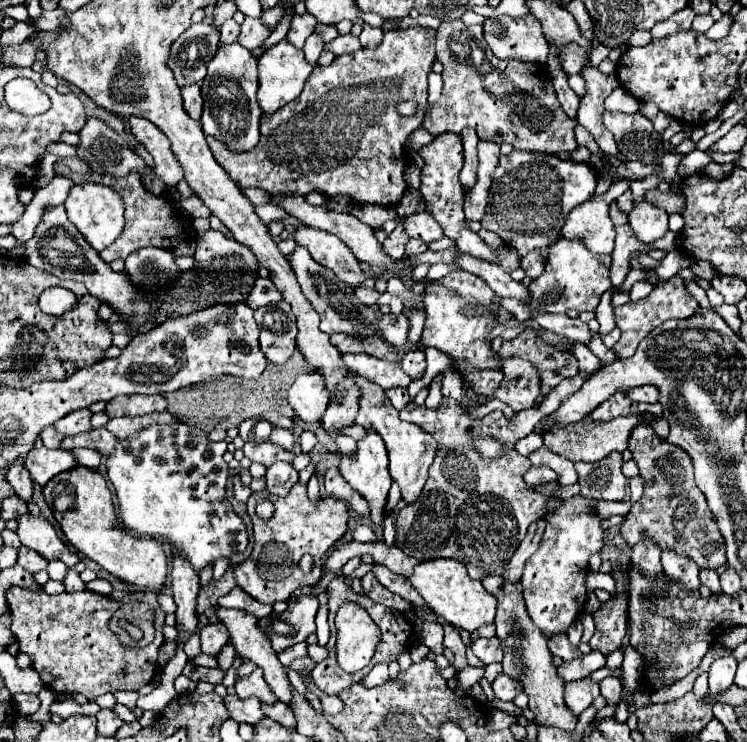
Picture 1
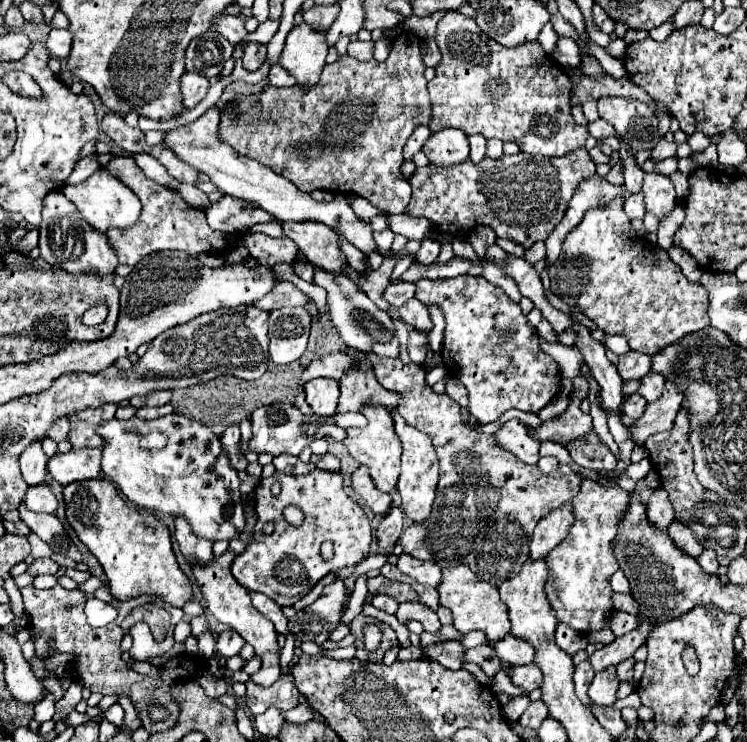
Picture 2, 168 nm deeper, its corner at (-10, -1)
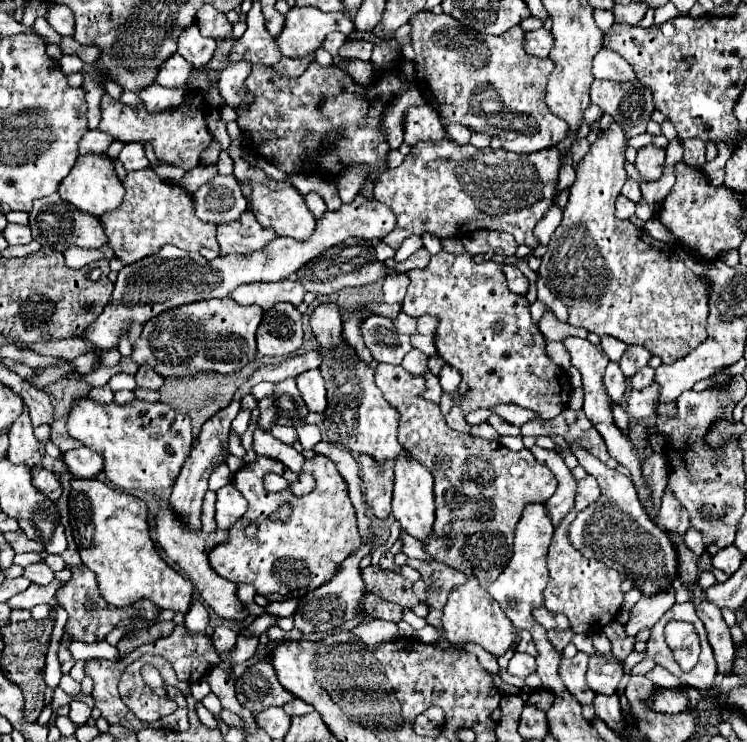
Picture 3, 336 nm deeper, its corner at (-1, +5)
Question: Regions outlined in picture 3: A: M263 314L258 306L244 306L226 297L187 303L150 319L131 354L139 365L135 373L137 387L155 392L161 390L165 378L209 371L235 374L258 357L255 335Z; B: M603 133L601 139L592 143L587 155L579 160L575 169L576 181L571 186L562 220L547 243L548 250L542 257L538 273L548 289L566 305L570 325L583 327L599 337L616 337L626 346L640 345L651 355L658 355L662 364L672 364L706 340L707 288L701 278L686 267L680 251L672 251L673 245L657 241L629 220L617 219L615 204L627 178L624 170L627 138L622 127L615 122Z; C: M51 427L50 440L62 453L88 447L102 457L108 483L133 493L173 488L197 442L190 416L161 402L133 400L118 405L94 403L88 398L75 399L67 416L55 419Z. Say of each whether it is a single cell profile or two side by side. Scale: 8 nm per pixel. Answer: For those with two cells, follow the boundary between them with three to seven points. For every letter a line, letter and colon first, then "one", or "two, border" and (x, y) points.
A: two, border (139, 367), (142, 365), (150, 367), (164, 378)
B: one
C: two, border (67, 416), (65, 421), (67, 432), (73, 438), (76, 438), (82, 446)

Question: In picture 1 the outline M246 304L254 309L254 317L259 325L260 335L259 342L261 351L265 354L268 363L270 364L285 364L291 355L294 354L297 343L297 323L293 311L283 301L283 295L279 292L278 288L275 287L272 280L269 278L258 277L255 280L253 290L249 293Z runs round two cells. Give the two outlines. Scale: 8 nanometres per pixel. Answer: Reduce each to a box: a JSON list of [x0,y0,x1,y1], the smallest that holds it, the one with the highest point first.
[[246,277,283,309],[254,301,297,364]]

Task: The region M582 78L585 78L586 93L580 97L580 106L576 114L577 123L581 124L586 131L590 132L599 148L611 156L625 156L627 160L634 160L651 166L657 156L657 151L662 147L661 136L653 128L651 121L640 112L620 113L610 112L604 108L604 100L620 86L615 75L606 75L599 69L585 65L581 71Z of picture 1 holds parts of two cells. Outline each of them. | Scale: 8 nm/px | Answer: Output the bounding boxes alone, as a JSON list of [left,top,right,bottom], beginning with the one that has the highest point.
[[576,65,620,156],[602,109,662,166]]

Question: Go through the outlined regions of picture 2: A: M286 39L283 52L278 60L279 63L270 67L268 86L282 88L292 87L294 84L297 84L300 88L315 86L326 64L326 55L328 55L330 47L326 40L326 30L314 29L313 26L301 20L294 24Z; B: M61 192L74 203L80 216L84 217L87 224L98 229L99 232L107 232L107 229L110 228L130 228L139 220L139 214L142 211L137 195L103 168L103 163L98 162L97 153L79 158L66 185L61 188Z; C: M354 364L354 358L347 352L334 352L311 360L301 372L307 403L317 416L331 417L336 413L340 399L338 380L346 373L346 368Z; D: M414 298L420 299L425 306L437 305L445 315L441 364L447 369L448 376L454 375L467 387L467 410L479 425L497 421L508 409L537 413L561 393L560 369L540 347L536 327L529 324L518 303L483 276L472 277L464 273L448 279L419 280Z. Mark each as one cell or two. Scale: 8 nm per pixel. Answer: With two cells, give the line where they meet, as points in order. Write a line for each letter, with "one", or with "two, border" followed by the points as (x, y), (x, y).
A: two, border (277, 64), (280, 64), (291, 74), (295, 78), (296, 83)
B: two, border (102, 167), (97, 168), (84, 180), (66, 185)
C: two, border (337, 380), (332, 377), (317, 377), (304, 383)
D: one

